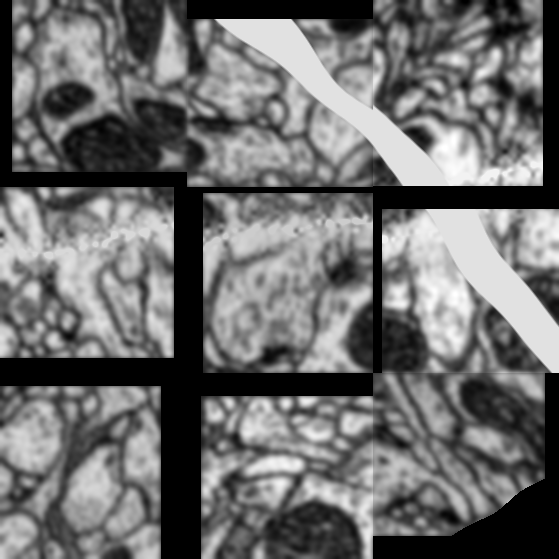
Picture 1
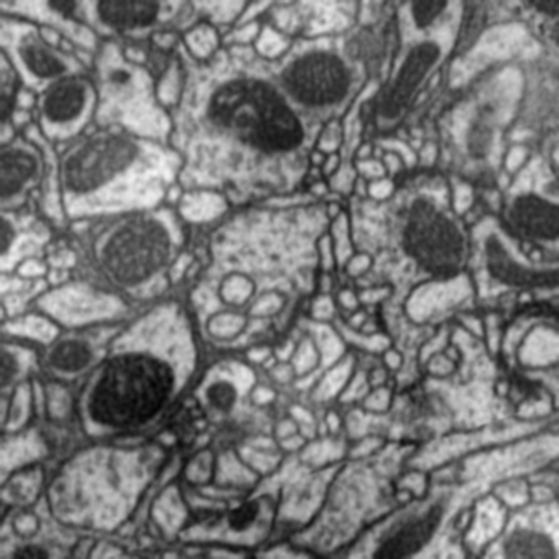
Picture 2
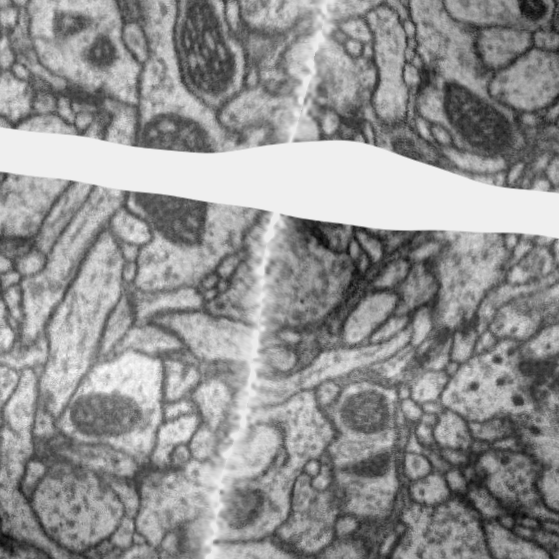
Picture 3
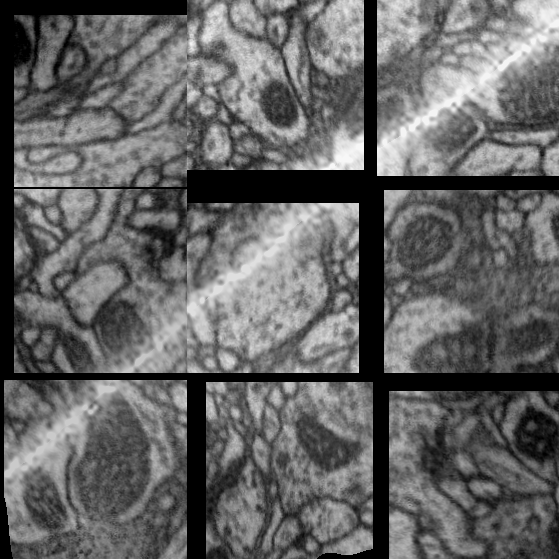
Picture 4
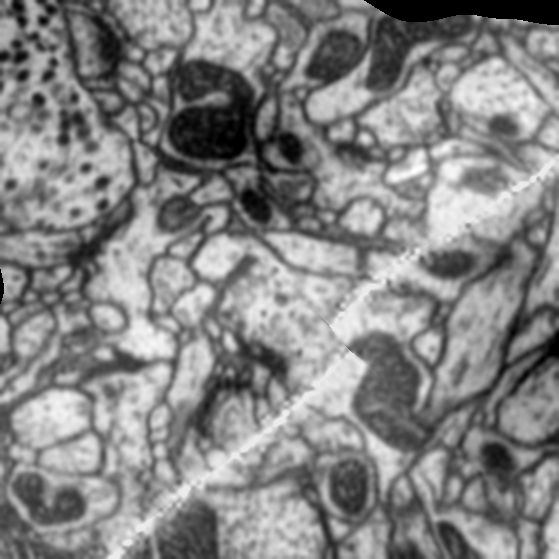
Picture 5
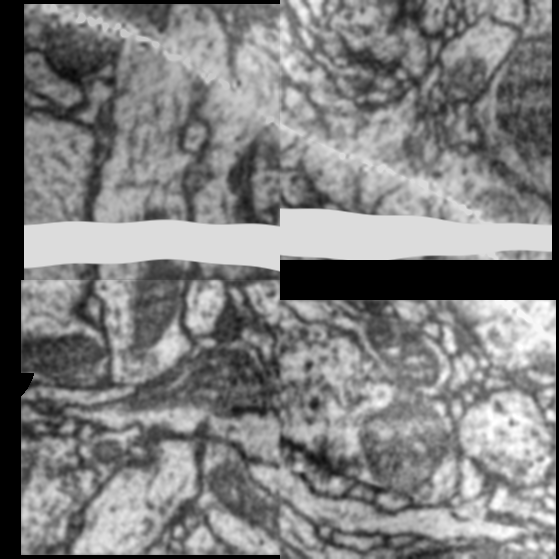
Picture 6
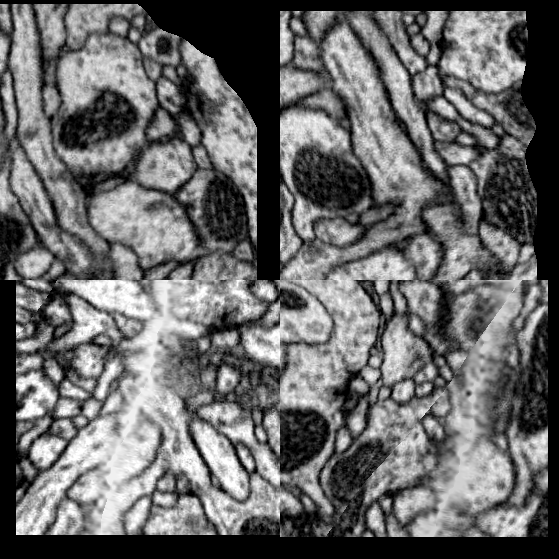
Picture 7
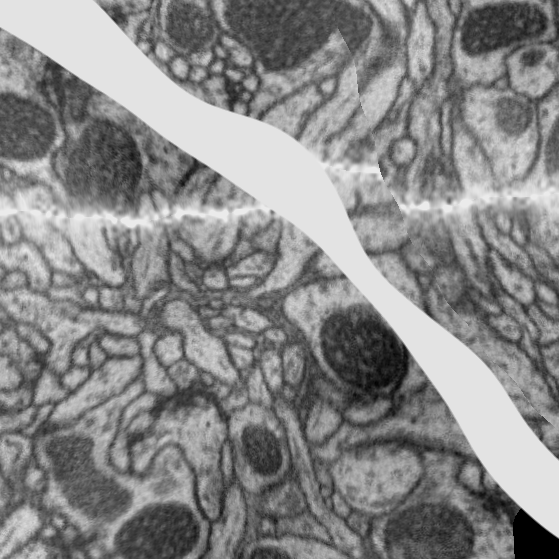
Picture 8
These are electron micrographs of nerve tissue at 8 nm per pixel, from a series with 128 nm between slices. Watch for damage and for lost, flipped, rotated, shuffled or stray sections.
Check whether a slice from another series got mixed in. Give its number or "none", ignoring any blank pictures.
6

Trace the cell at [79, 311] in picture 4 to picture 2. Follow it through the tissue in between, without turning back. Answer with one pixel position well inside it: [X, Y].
[432, 303]

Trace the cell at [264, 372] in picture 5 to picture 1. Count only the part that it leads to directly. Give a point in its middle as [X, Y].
[212, 355]

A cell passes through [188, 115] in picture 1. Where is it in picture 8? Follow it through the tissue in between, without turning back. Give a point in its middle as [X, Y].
[242, 357]

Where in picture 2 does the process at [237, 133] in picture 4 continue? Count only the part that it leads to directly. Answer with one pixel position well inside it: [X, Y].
[263, 395]

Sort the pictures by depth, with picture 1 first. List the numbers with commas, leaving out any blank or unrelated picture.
1, 5, 3, 7, 8, 2, 4

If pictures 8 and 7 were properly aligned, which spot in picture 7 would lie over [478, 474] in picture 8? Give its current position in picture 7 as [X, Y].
[462, 272]

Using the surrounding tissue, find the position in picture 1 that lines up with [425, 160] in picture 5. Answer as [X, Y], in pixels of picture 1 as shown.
[272, 114]

